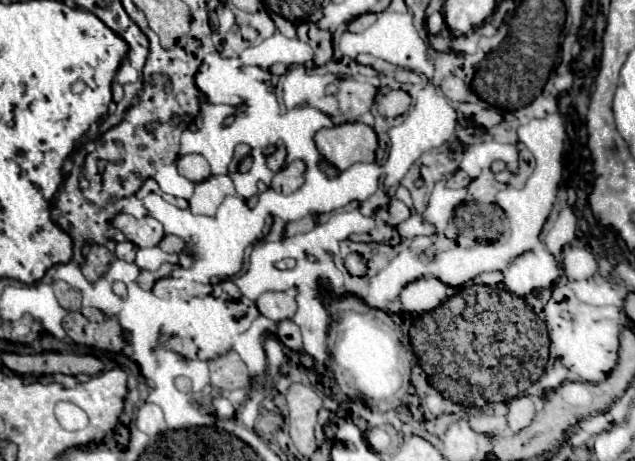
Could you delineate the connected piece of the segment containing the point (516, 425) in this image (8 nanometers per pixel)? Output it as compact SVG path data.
M525 394L510 400L508 408L508 424L518 431L527 427L536 413L531 397Z

